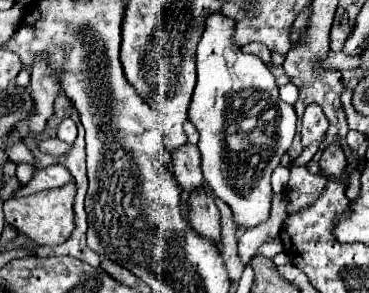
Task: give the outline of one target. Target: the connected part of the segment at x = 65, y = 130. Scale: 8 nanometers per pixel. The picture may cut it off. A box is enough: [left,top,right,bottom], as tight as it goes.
[58,118,76,142]

